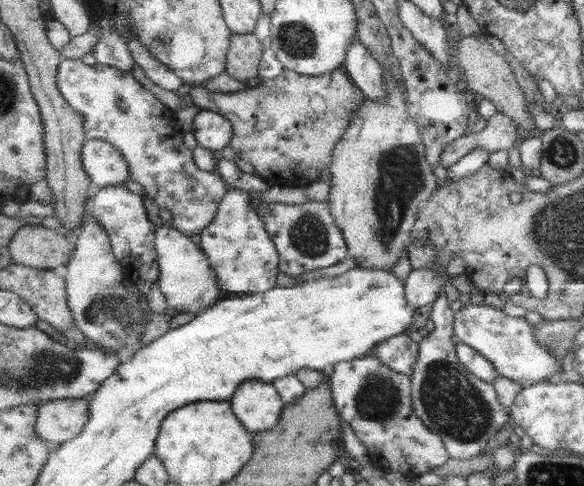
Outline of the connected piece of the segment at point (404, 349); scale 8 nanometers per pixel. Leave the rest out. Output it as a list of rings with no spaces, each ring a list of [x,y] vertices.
[[[407,333],[398,334],[378,344],[372,352],[380,362],[398,374],[412,377],[420,346]]]

